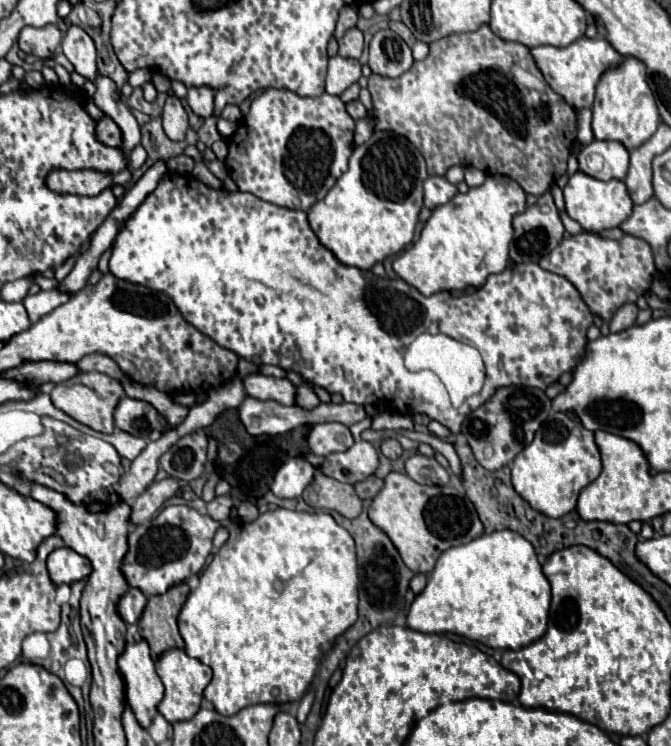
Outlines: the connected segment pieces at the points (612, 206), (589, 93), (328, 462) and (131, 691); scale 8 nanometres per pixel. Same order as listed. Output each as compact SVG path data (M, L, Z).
M576 171L574 175L570 175L570 179L564 187L564 203L566 203L566 213L574 221L578 221L586 231L592 231L592 233L618 227L624 219L630 217L632 207L634 207L630 195L626 191L626 185L622 181L618 181L618 179L600 181L582 171Z
M580 37L580 39L576 39L576 43L570 43L568 47L550 47L550 45L532 47L530 55L536 61L536 67L542 71L546 83L558 95L562 95L564 101L568 105L572 105L574 109L592 107L594 89L596 89L596 83L598 83L600 75L610 65L618 65L622 61L618 51L606 39L602 39L602 37L596 37L596 39Z
M356 441L348 451L330 453L324 457L322 473L342 481L342 483L358 483L370 477L378 469L378 453L368 441Z
M128 641L118 659L118 669L124 677L126 699L142 727L148 727L156 715L156 705L164 697L164 685L154 669L148 643Z

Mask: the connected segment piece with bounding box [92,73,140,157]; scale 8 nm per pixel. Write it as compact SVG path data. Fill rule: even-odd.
M96 73L96 93L92 97L92 101L108 115L112 117L118 127L122 129L122 137L124 137L124 145L122 145L122 151L124 155L128 157L132 147L136 147L140 143L140 127L130 111L130 107L124 103L124 99L120 97L118 93L118 87L116 83L112 83L112 79Z

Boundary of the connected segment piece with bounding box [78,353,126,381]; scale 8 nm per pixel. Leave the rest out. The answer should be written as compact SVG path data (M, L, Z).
M102 353L86 355L84 359L78 361L78 367L80 367L80 371L98 371L98 373L110 375L110 377L114 377L118 381L126 379L126 375L120 371L120 367L114 363L114 359L108 357L108 355L102 355Z

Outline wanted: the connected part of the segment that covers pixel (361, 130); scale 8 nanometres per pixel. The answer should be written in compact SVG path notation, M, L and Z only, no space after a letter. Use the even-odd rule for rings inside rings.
M358 121L354 129L354 145L362 145L364 141L368 141L372 131L374 131L374 125L370 125L370 121Z

